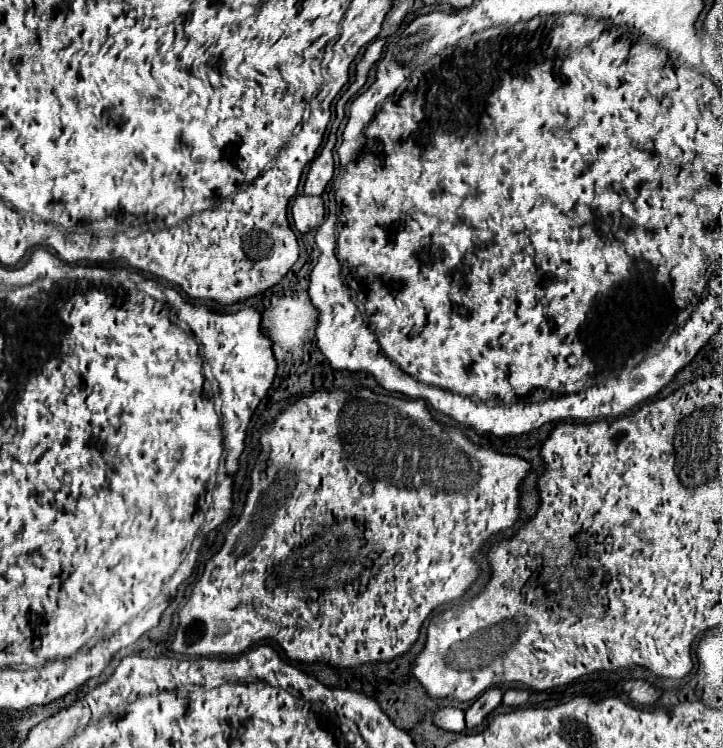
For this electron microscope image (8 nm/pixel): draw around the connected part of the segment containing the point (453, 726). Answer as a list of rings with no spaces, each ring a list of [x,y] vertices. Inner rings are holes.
[[[440,708],[436,714],[434,714],[434,720],[432,720],[438,728],[446,730],[446,732],[464,732],[466,730],[466,724],[464,724],[464,712],[458,710],[458,708]]]

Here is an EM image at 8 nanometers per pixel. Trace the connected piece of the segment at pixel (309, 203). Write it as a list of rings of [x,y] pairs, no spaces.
[[[298,194],[292,204],[292,218],[300,232],[310,232],[324,222],[324,200],[320,196]]]

